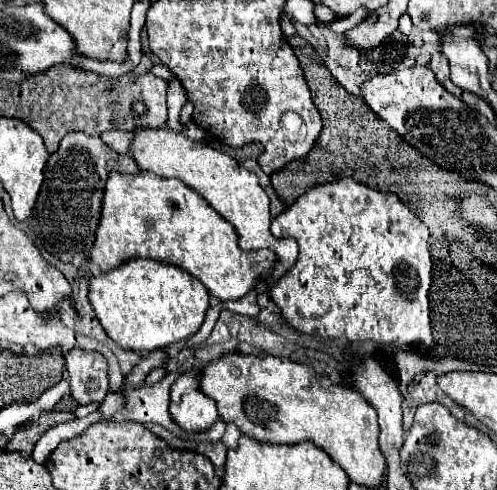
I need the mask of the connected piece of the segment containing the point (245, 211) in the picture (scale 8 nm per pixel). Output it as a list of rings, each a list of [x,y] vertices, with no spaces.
[[[136,127],[132,133],[134,139],[130,143],[130,151],[132,159],[138,163],[140,169],[150,171],[158,177],[176,177],[194,191],[198,191],[226,221],[236,227],[240,235],[238,245],[244,251],[258,251],[268,247],[276,253],[278,261],[272,269],[270,285],[274,285],[278,277],[294,265],[298,257],[298,245],[294,239],[278,239],[270,233],[270,201],[254,173],[238,165],[238,161],[224,151],[214,149],[206,143],[196,143],[184,133],[172,133],[164,127]]]

